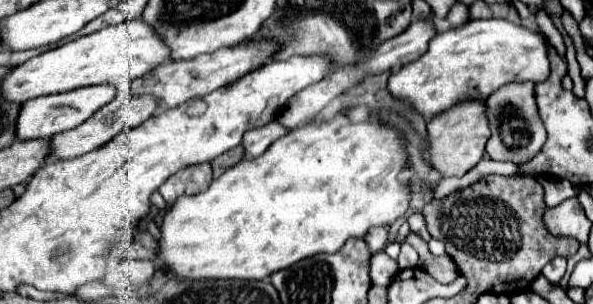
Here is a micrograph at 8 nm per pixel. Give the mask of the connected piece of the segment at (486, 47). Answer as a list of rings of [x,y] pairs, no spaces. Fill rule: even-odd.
[[[475,19],[461,27],[437,33],[429,49],[417,61],[403,65],[389,77],[393,97],[411,103],[421,115],[437,115],[465,99],[487,99],[507,83],[541,83],[549,77],[551,65],[547,43],[539,31],[525,29],[505,19]]]

